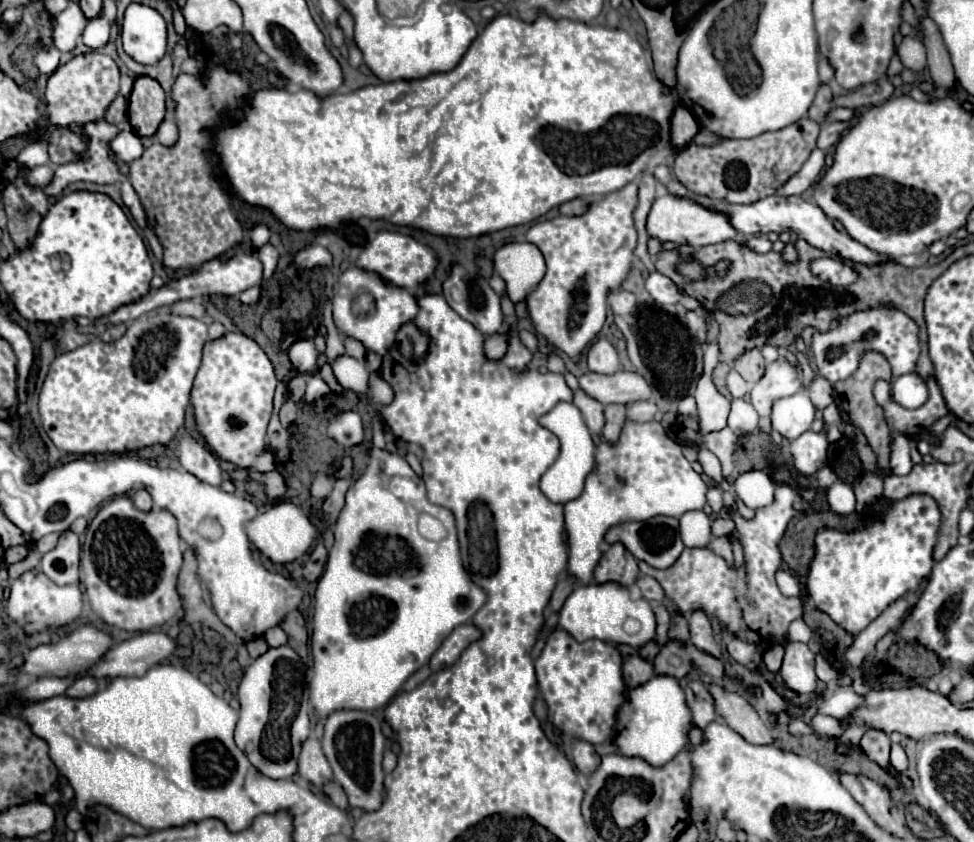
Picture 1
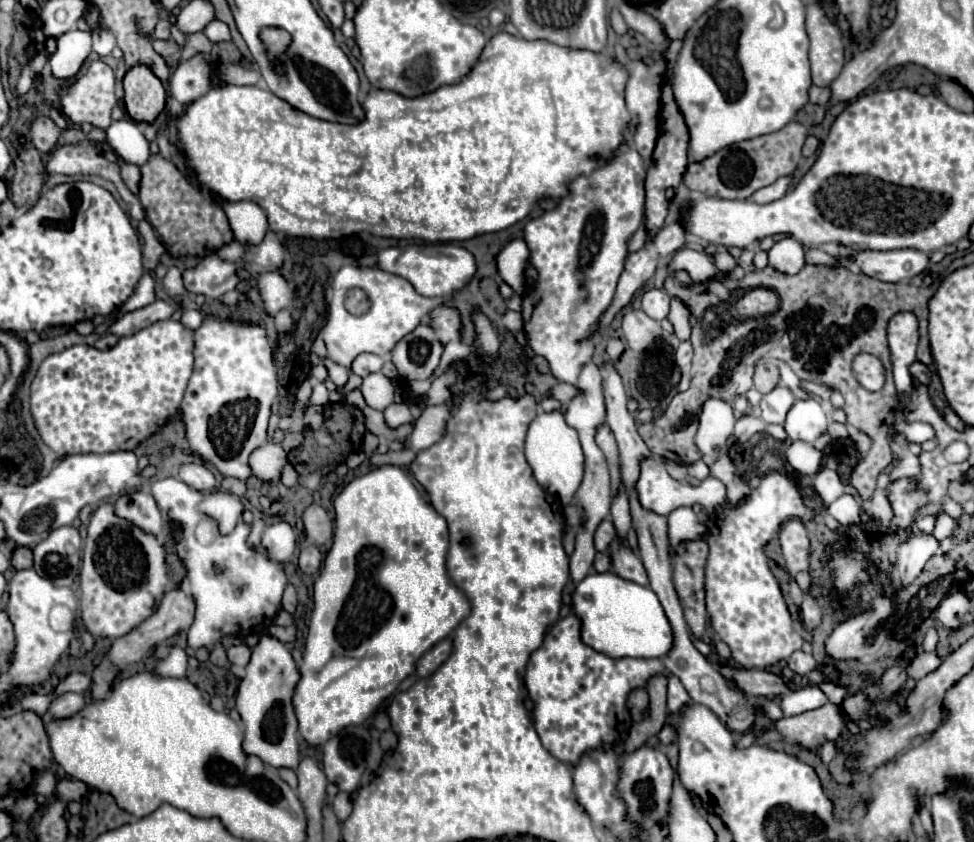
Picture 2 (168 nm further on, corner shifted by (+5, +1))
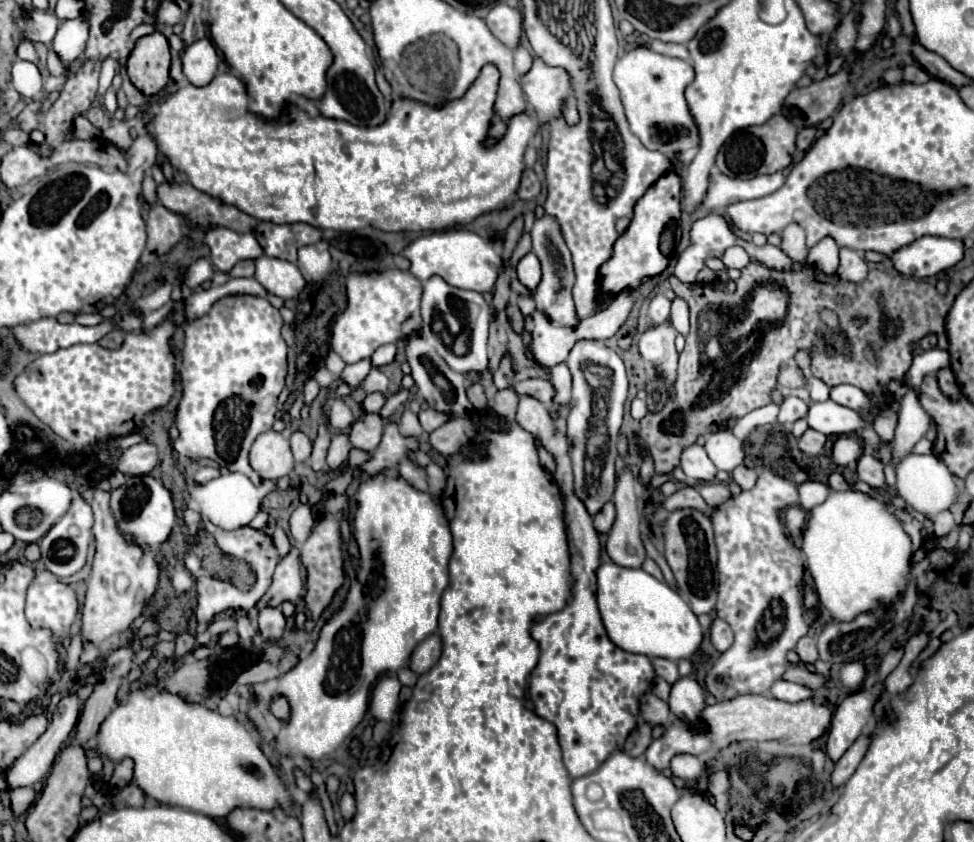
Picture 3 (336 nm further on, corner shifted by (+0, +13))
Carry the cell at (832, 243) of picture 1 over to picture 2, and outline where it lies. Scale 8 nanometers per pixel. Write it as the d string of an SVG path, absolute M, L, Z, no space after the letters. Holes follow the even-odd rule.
M889 250L889 252L859 252L853 260L867 276L881 282L903 282L925 272L929 266L929 254L921 250Z

